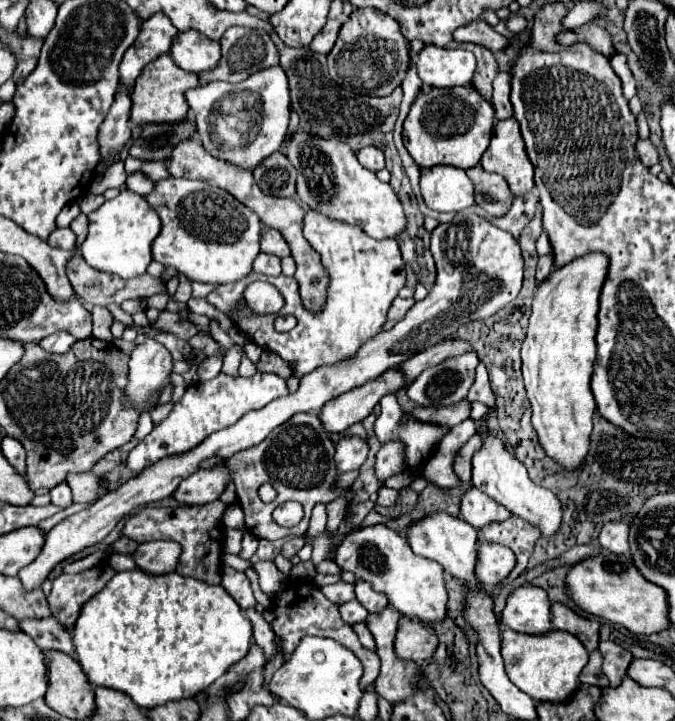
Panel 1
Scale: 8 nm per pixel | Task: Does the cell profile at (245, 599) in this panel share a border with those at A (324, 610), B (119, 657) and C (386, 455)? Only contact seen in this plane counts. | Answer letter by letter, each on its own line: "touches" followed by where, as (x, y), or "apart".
A: touches (251, 587)
B: touches (232, 597)
C: apart

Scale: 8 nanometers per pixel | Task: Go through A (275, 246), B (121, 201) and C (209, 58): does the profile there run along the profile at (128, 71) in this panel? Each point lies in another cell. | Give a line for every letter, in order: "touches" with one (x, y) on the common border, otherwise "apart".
A: apart
B: apart
C: touches (173, 41)

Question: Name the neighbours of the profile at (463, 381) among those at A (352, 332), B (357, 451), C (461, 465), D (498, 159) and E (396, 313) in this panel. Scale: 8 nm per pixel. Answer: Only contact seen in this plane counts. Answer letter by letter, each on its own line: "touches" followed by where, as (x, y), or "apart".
A: apart
B: apart
C: apart
D: apart
E: apart

